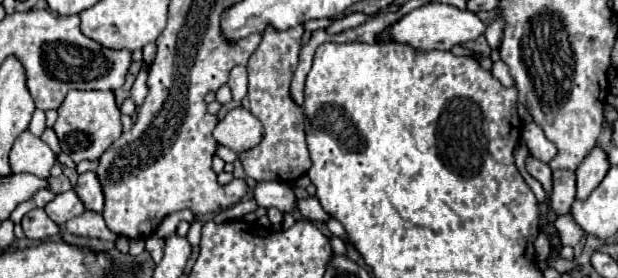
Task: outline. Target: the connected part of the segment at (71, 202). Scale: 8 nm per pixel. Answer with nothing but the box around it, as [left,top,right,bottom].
[45,190,89,228]

